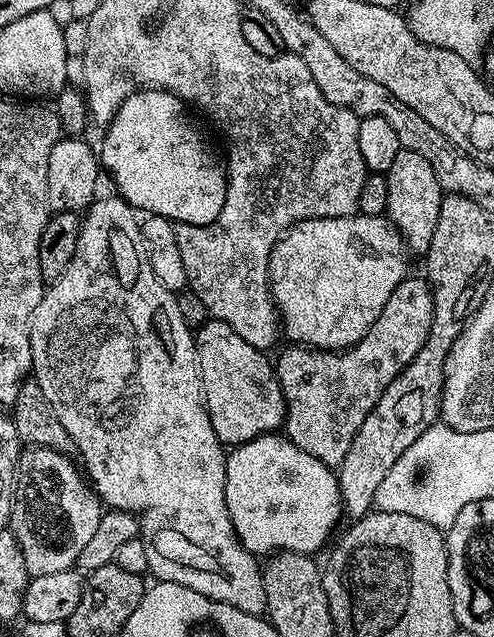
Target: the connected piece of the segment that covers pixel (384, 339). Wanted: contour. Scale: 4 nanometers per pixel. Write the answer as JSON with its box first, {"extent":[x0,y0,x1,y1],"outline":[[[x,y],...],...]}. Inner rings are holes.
{"extent":[276,275,432,467],"outline":[[[407,275],[392,291],[380,319],[351,349],[323,351],[309,347],[286,347],[276,357],[276,372],[286,400],[284,436],[300,451],[316,455],[320,463],[337,467],[342,464],[360,423],[376,407],[380,395],[412,363],[416,351],[424,347],[432,327],[432,291],[425,276]]]}

